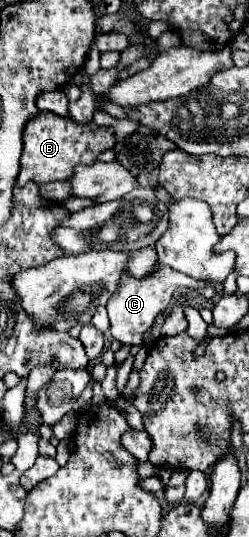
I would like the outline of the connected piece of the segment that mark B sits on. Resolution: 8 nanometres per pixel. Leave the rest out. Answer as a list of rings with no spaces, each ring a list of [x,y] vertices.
[[[41,112],[31,122],[27,122],[23,132],[23,156],[21,170],[17,176],[17,186],[25,186],[29,180],[43,182],[59,182],[69,180],[73,176],[73,168],[79,164],[93,164],[97,156],[115,146],[115,134],[109,128],[99,128],[97,124],[77,124],[73,118],[57,118],[57,114]]]

